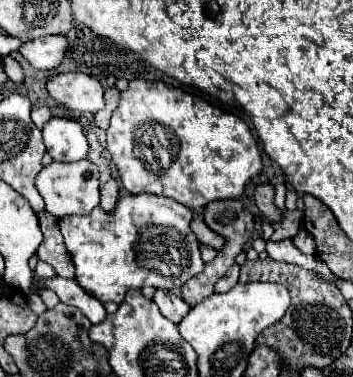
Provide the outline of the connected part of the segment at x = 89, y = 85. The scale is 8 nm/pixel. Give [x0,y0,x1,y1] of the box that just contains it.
[47,72,105,112]

